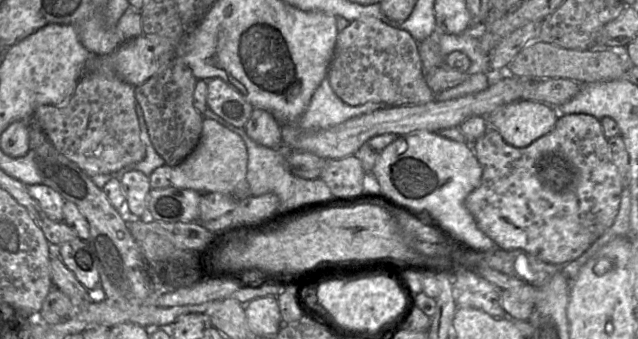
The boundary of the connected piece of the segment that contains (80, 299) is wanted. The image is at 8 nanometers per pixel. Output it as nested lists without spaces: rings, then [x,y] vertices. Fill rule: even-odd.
[[[56,253],[52,255],[50,261],[50,274],[52,285],[67,295],[72,305],[88,305],[91,302],[105,300],[101,281],[99,287],[94,290],[87,290],[64,265]]]

